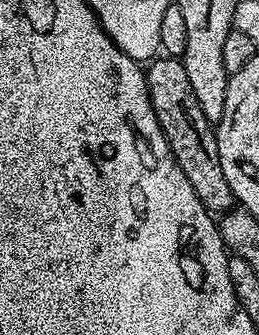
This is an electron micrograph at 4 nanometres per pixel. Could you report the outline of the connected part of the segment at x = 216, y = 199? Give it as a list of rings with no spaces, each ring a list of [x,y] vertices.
[[[177,57],[154,58],[145,71],[145,84],[149,100],[155,109],[155,117],[169,142],[173,159],[183,169],[187,181],[191,181],[195,197],[199,197],[199,201],[210,213],[234,210],[235,200],[231,185],[227,185],[227,177],[223,177],[223,165],[219,165],[217,132],[214,124],[203,117],[199,101],[195,101],[195,92],[191,89],[184,62]]]

